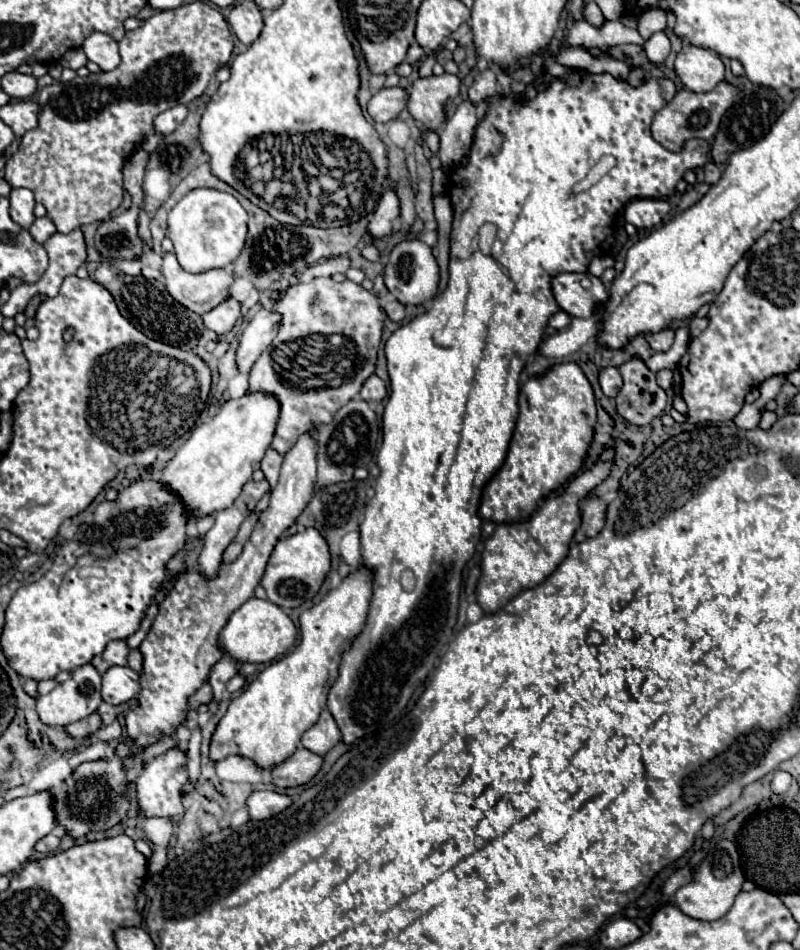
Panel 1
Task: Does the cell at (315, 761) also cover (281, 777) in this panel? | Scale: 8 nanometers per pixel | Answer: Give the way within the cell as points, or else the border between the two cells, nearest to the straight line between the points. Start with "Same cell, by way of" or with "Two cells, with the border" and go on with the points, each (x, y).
Same cell, by way of (297, 764)

